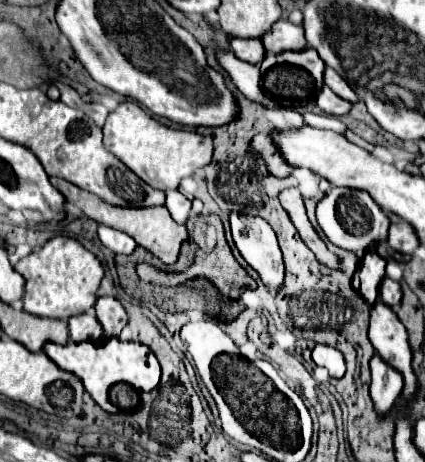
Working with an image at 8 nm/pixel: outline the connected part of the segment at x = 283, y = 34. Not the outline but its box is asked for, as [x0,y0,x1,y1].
[259,19,305,53]

